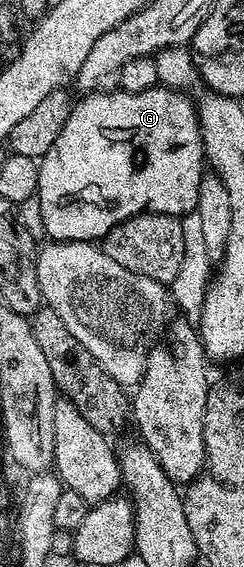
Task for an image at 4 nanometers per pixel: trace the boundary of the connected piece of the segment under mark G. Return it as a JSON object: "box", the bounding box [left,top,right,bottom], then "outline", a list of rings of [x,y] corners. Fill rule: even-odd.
{"box":[37,86,207,241],"outline":[[[154,86],[142,92],[126,92],[124,90],[110,90],[108,92],[91,92],[82,95],[81,101],[74,103],[69,110],[69,117],[59,133],[54,146],[47,150],[45,156],[39,160],[37,173],[37,194],[40,209],[43,214],[43,226],[45,235],[50,241],[58,240],[88,240],[100,241],[115,225],[129,220],[132,216],[138,216],[141,212],[158,212],[181,218],[186,213],[194,211],[199,198],[199,186],[203,173],[207,168],[205,158],[205,144],[201,141],[201,127],[197,121],[197,105],[191,99],[188,100],[184,91],[164,86]]]}

